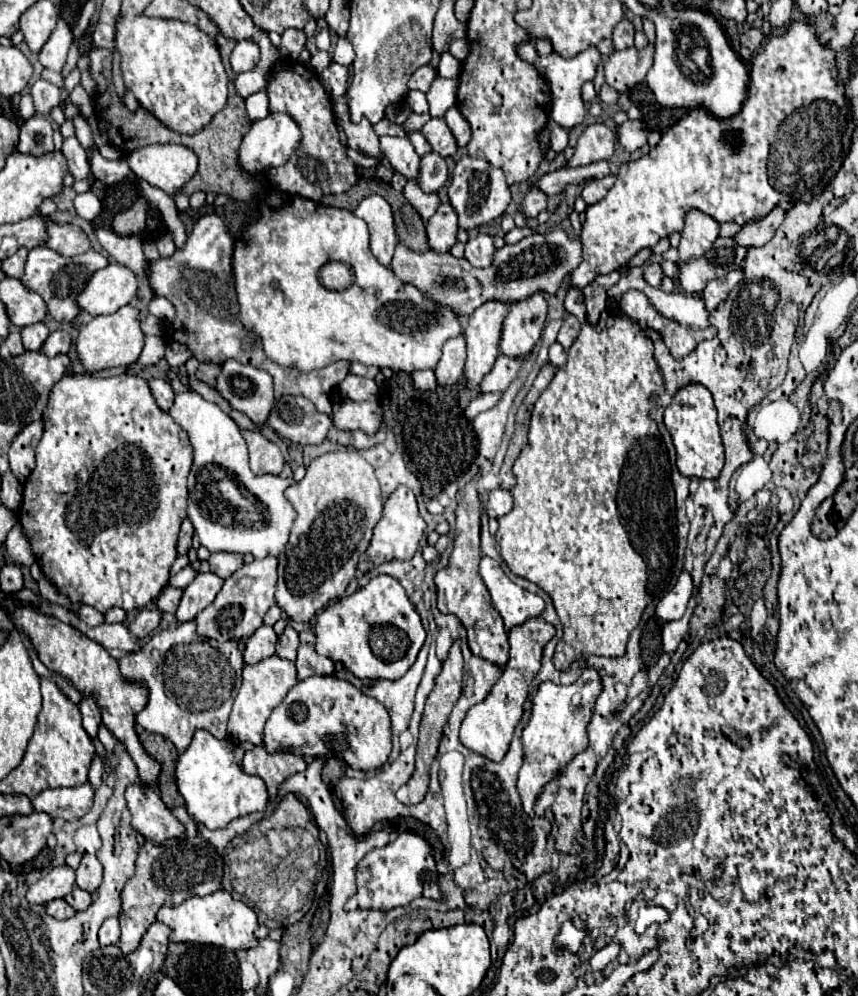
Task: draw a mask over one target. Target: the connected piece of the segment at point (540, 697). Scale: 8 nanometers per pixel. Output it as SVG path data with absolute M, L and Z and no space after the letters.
M583 669L579 679L571 685L555 685L545 681L539 685L531 699L531 719L523 729L523 767L519 771L519 795L527 815L533 815L533 803L541 793L543 785L551 781L557 771L577 753L587 749L587 725L593 715L595 699L601 691L599 673L593 669Z

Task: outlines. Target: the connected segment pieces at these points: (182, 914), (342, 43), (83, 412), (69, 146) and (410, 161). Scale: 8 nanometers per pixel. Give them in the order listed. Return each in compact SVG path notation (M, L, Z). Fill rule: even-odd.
M215 891L207 897L191 897L177 907L161 907L157 913L157 921L169 925L173 929L171 941L177 943L201 943L201 945L215 945L233 953L249 951L257 947L255 931L259 927L255 911L239 899L233 899L229 891Z
M339 37L335 53L333 53L333 61L339 63L339 65L351 65L353 57L355 57L355 51L353 51L351 43L345 37Z
M87 373L77 375L65 375L55 387L51 389L49 403L43 411L43 437L35 449L37 453L37 465L27 477L23 485L23 505L19 507L19 523L23 523L25 535L33 547L33 553L37 557L37 563L45 577L73 603L85 603L95 607L99 613L105 613L111 607L121 607L125 611L141 609L151 603L155 595L161 593L169 579L169 569L177 557L177 535L181 529L183 519L187 517L187 475L191 471L193 463L193 447L187 439L187 433L169 417L169 413L161 411L149 391L149 385L145 379L137 375L115 375L115 377L91 377ZM129 445L137 445L141 451L129 451ZM147 469L151 469L153 477L147 477Z
M69 137L63 143L63 155L67 155L67 165L69 165L69 173L73 175L75 181L79 179L87 179L89 177L89 161L87 161L87 153L81 147L81 143L77 141L77 137Z
M379 137L381 153L407 179L417 179L419 175L419 155L415 153L409 137Z

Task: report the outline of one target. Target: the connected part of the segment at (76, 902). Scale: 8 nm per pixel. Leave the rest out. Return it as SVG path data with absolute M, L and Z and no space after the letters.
M75 887L75 889L65 897L65 901L67 901L75 911L83 911L83 909L87 909L87 907L91 905L91 895L89 895L87 891Z

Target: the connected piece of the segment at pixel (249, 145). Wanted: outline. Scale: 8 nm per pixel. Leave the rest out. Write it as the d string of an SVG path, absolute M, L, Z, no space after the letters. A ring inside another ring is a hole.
M269 113L265 119L251 125L249 133L243 137L239 149L239 165L243 171L251 171L251 175L263 175L269 167L279 167L287 163L287 159L295 153L301 143L299 125L287 113Z

